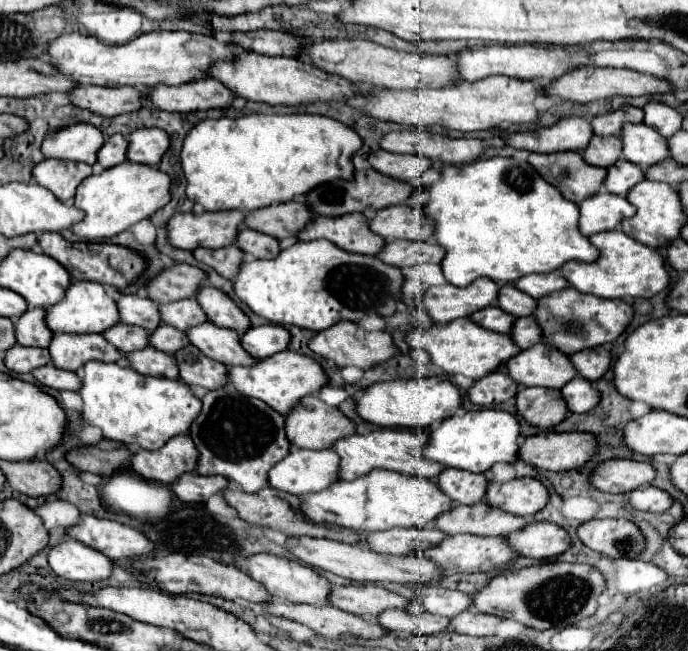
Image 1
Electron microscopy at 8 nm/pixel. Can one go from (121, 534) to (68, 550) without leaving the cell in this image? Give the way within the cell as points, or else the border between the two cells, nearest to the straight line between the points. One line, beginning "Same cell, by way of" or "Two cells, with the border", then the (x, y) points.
Two cells, with the border (68, 537), (75, 538), (77, 541), (81, 541), (81, 543), (100, 551), (118, 564)

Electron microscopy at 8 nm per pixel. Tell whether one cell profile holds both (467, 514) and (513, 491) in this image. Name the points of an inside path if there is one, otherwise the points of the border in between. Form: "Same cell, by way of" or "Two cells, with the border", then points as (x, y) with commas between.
Two cells, with the border (486, 502), (491, 507), (496, 508), (496, 510), (506, 511), (513, 515), (518, 515), (521, 517), (532, 519)

